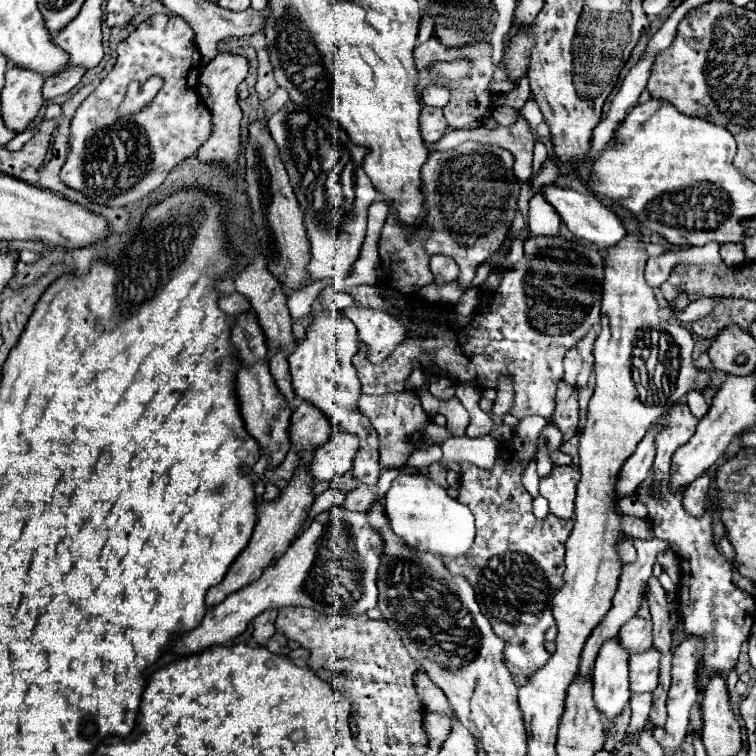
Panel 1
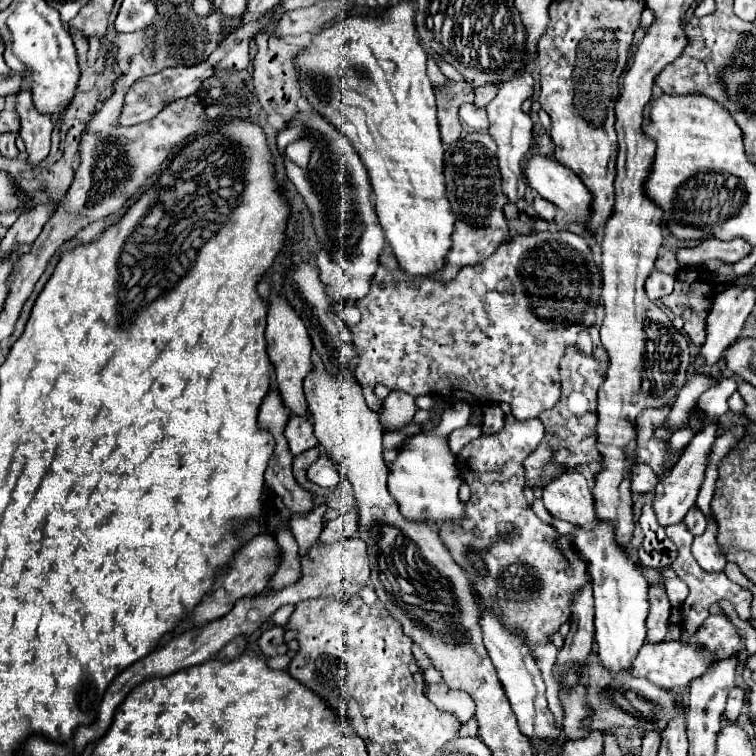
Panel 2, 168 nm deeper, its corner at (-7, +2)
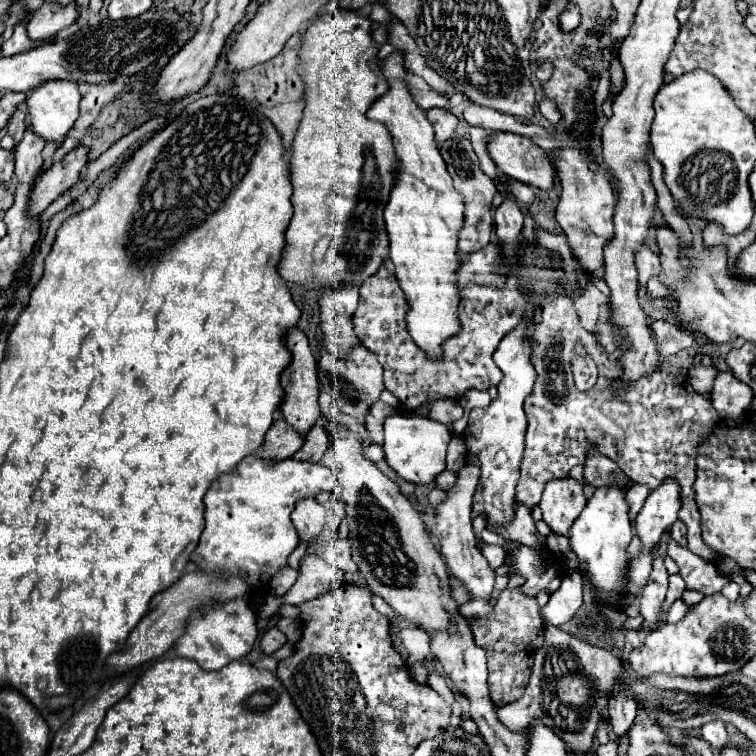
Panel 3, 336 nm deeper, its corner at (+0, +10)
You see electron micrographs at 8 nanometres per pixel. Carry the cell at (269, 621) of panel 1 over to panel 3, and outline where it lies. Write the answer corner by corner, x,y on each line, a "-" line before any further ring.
276,626
268,628
260,638
260,648
264,654
274,654
282,644
286,644
286,636

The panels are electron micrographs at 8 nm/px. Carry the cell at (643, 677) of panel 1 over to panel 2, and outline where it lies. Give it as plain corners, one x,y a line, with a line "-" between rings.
709,616
697,628
697,632
685,640
685,644
681,640
669,640
669,642
665,640
665,642
659,642
659,644
643,644
637,658
633,660
631,674
643,676
643,678
647,678
653,684
659,684
663,688
687,688
687,684
691,680
703,676
713,662
725,660
725,658
731,658
731,656
739,656
743,650
745,650
743,636
729,622
729,618

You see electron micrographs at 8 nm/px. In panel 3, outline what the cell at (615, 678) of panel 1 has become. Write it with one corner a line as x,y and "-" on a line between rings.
618,486
598,488
594,496
588,500
582,514
574,520
568,540
570,540
572,552
578,556
578,562
584,566
584,572
586,572
584,576
594,590
600,616
606,618
606,630
602,632
602,638
608,638
614,628
624,628
624,622
628,620
626,608
610,604
610,600
626,598
626,588
628,588
630,558
626,550
632,540
632,528
628,518
628,504
624,500
624,490

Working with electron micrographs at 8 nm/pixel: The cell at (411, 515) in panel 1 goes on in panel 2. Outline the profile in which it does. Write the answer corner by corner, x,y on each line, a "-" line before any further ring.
449,404
445,406
441,424
437,428
421,430
419,434
405,438
397,458
391,462
389,472
389,492
399,502
403,516
413,520
427,518
429,522
463,518
465,504
461,504
457,496
461,474
457,468
457,458
449,450
449,434
457,428
463,428
469,416
471,416
469,404

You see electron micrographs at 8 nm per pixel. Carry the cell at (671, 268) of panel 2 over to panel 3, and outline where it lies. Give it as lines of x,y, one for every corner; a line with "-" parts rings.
642,246
636,252
636,268
638,268
638,282
644,286
650,276
660,274
660,268
662,268
660,256
656,252
652,252
648,246

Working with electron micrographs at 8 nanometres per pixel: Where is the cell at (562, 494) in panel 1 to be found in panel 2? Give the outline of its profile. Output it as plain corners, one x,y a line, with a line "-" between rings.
567,472
567,476
559,476
555,482
551,482
545,490
543,490
543,504
549,510
549,514
553,518
577,524
577,526
587,526
591,522
595,522
597,512
595,512
595,500
593,500
593,492
587,484
587,480
583,478
581,472

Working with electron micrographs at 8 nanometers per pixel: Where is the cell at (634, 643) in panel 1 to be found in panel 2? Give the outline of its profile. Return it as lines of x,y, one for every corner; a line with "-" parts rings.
665,578
649,584
649,618
647,618
647,642
663,642
667,636
667,624
671,616
671,602
665,592

